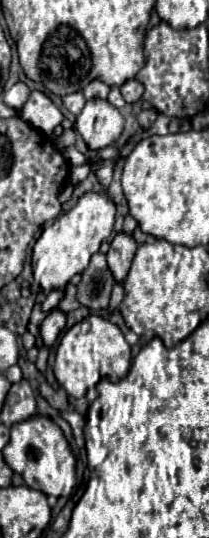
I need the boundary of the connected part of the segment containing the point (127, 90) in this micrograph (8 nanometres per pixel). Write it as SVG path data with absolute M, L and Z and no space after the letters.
M129 79L129 81L125 81L125 83L121 85L121 95L123 95L123 99L125 99L127 103L135 103L135 101L139 101L141 95L143 95L143 85L141 85L137 79Z

